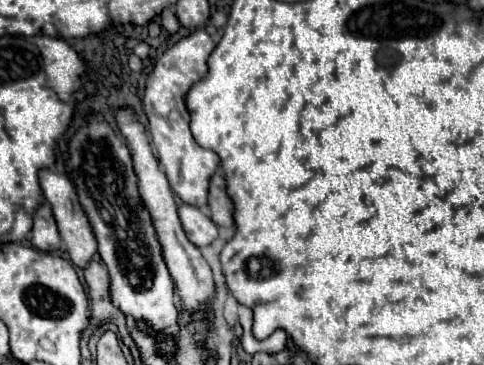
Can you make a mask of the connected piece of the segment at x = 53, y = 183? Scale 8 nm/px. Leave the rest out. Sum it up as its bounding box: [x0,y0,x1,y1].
[40,169,98,269]

